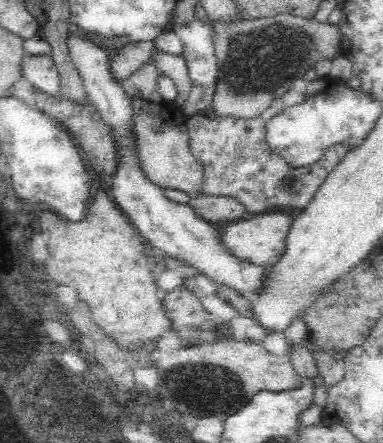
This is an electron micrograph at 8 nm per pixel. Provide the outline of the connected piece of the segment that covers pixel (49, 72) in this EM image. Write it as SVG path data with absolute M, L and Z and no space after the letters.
M26 53L22 69L24 69L24 77L30 83L34 83L36 87L40 87L42 91L46 91L50 95L60 91L60 71L58 71L58 65L52 55Z

